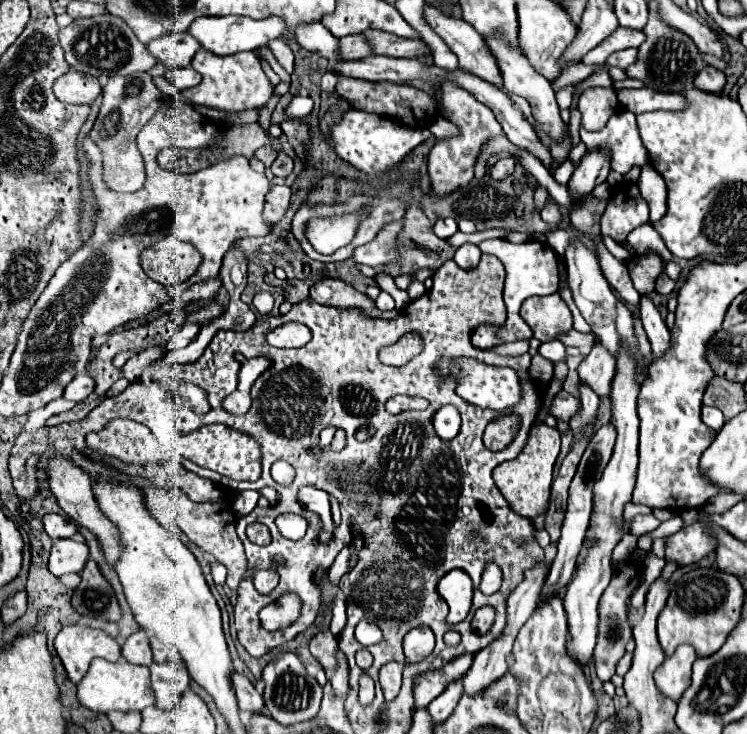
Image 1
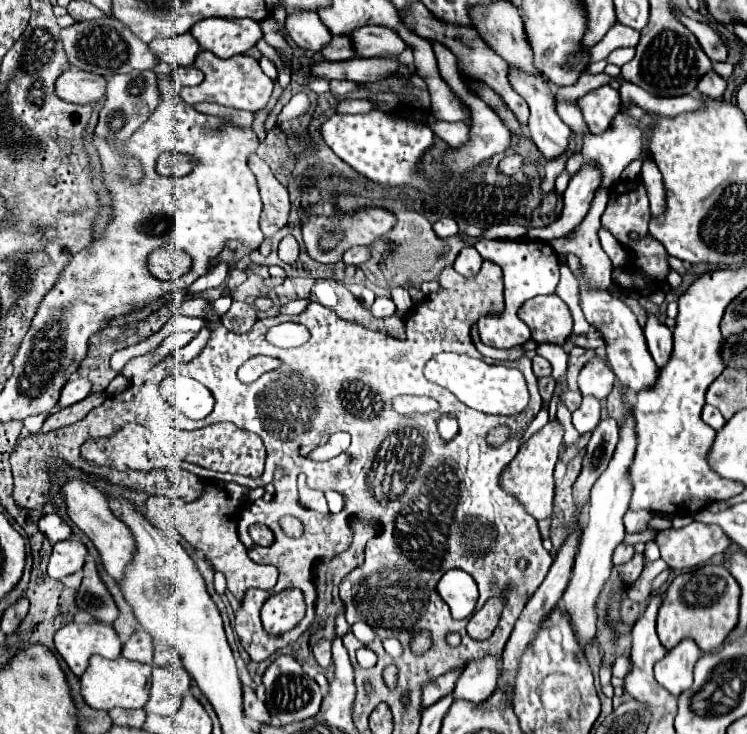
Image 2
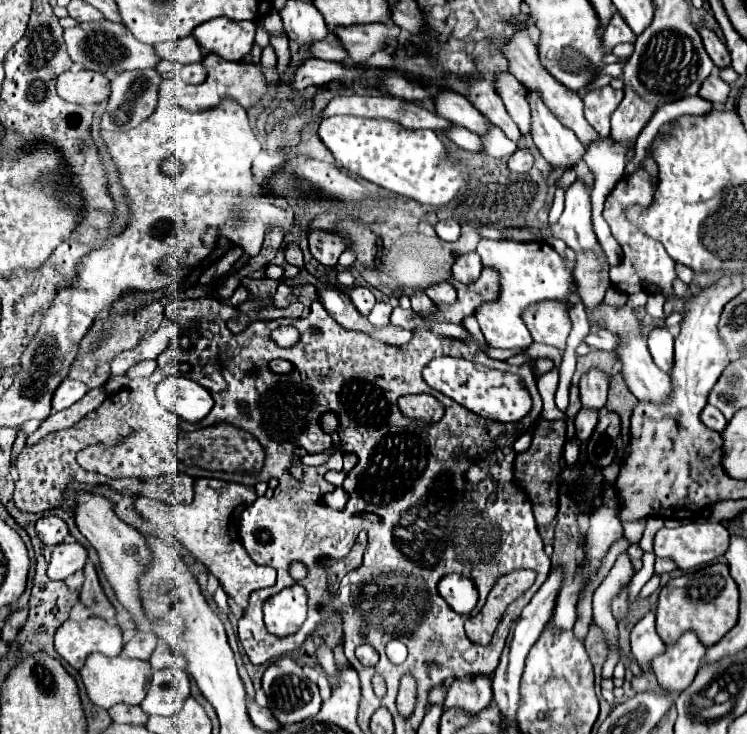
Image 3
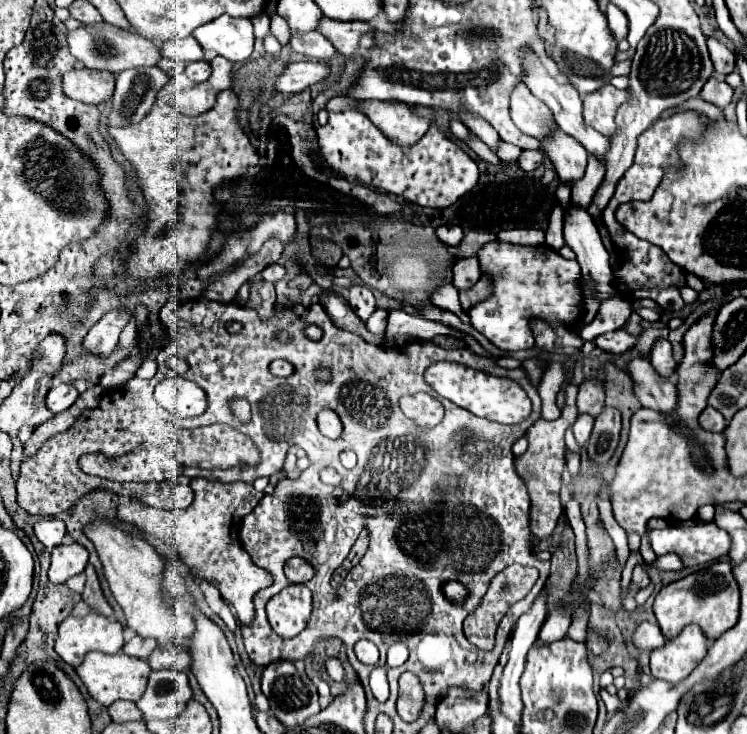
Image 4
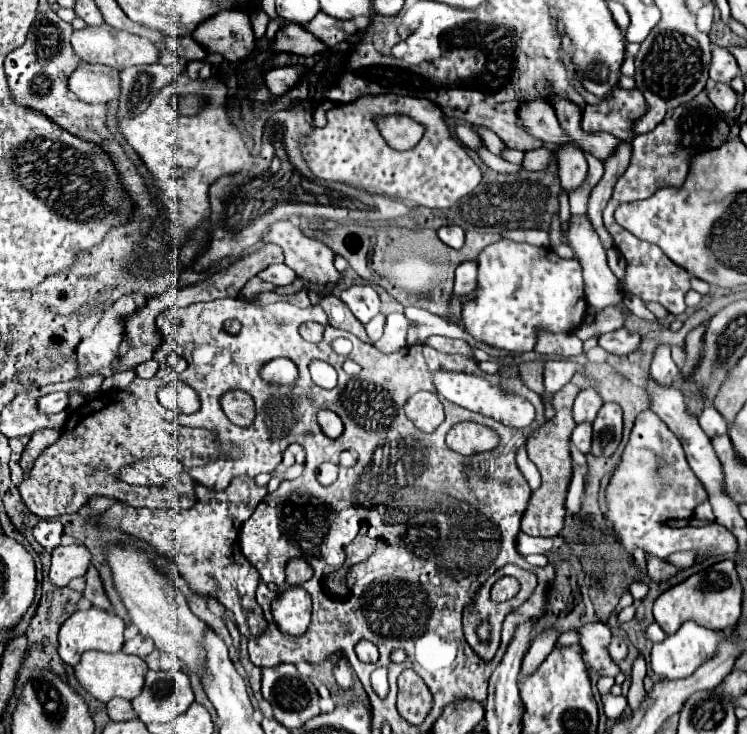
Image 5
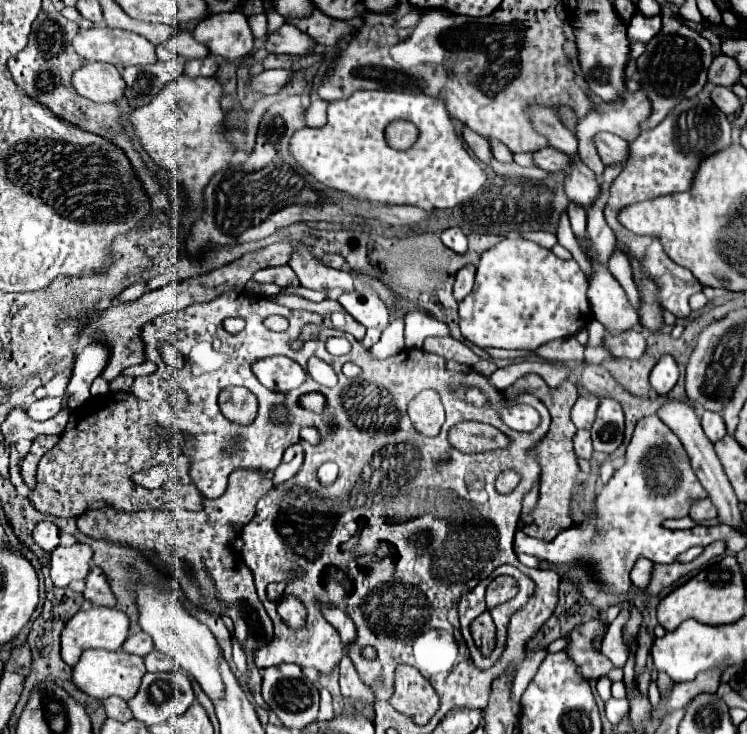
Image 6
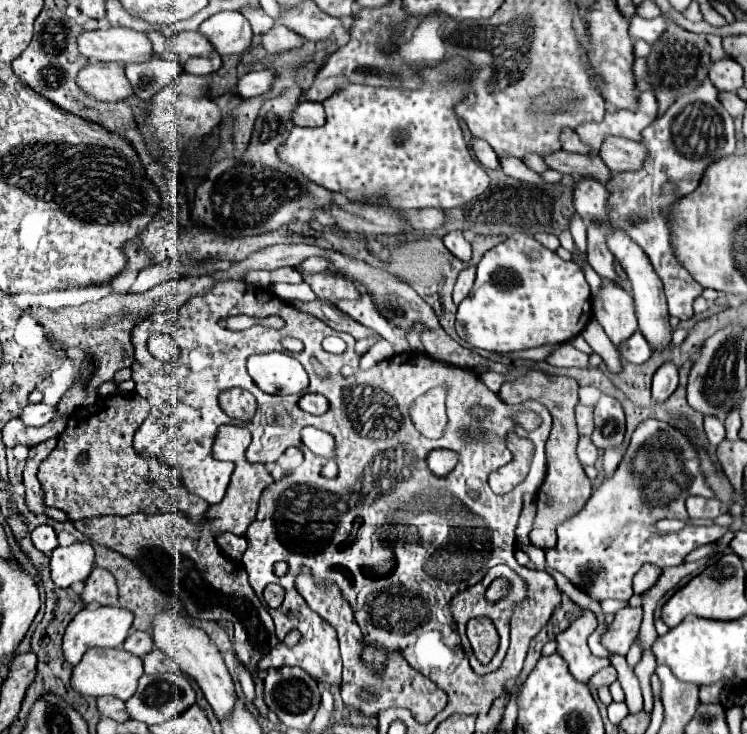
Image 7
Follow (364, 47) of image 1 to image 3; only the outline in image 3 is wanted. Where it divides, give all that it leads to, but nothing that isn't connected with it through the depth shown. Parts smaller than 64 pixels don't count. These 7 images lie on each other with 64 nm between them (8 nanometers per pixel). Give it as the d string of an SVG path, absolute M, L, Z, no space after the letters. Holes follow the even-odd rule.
M328 34L324 40L316 40L316 44L308 46L308 50L312 52L314 58L322 58L322 60L340 62L340 60L348 58L346 50L342 48L342 44L338 42L338 38L334 34Z

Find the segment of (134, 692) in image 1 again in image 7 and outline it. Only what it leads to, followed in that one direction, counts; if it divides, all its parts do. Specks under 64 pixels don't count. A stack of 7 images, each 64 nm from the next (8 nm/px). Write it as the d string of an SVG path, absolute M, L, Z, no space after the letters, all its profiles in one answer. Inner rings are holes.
M92 648L82 656L80 664L74 666L72 688L82 696L116 696L120 700L128 700L136 692L142 674L142 660L134 654L122 648Z

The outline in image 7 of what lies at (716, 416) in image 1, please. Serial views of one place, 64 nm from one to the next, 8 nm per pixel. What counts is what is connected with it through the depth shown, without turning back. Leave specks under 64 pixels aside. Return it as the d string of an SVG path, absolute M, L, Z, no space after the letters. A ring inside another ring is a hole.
M706 416L704 418L704 430L706 430L708 442L712 446L718 446L724 440L724 424L720 420L716 420L714 416Z

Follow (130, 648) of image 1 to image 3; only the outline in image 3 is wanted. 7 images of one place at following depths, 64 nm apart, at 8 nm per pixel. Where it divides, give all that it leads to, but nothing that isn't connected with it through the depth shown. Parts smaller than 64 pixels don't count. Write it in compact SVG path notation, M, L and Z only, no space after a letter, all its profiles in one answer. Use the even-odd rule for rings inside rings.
M136 632L136 636L124 644L122 648L122 656L128 658L138 658L138 660L148 660L150 654L154 652L158 644L158 636L156 634L144 634L144 632Z

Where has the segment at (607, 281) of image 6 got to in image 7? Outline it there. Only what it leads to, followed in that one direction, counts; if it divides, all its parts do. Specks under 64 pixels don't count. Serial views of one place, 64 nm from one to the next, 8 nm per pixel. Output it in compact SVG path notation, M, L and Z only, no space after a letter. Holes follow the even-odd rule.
M604 280L604 288L594 304L594 316L618 352L620 344L638 330L632 296L610 280Z

